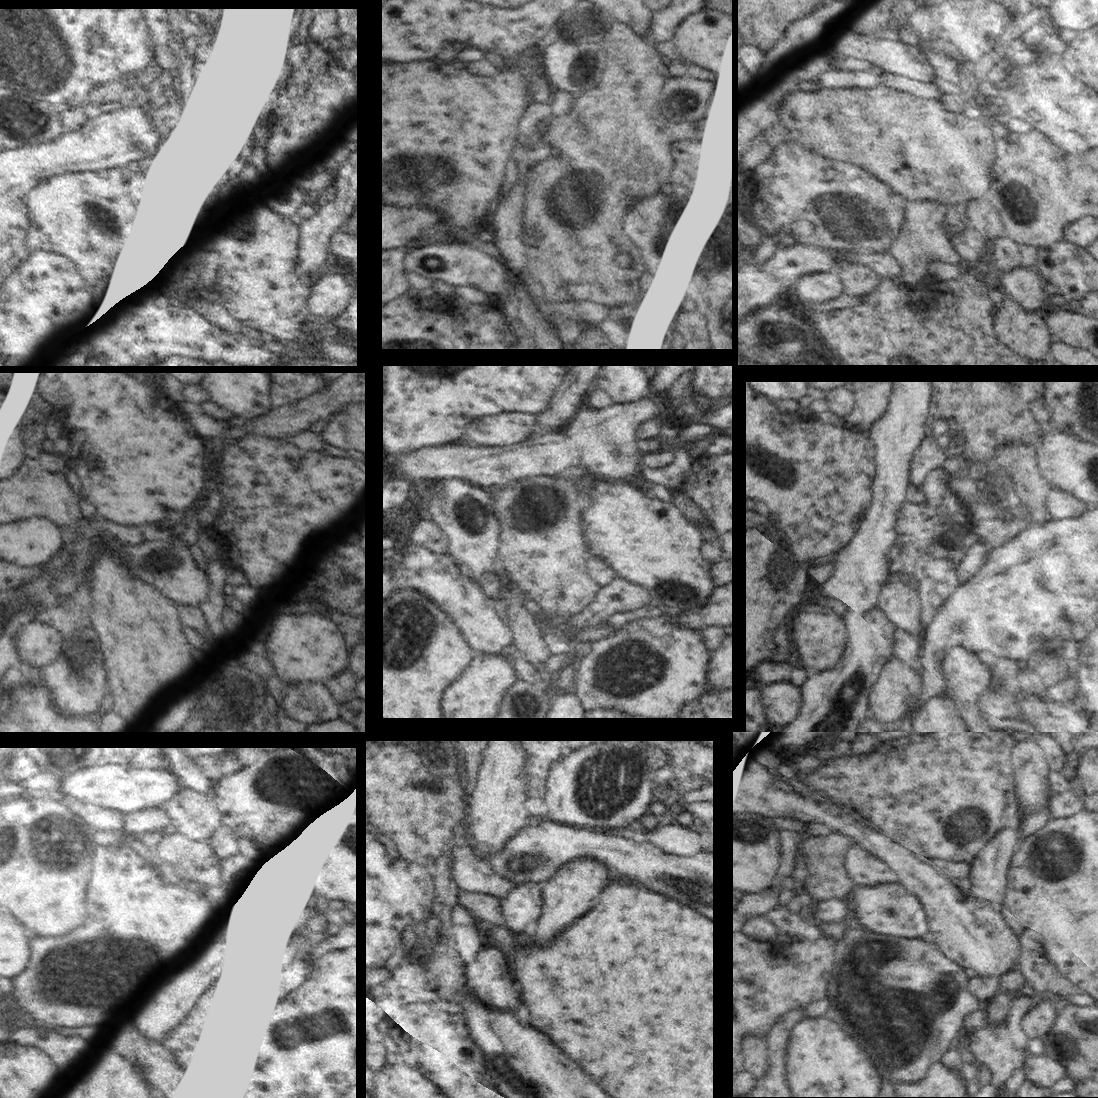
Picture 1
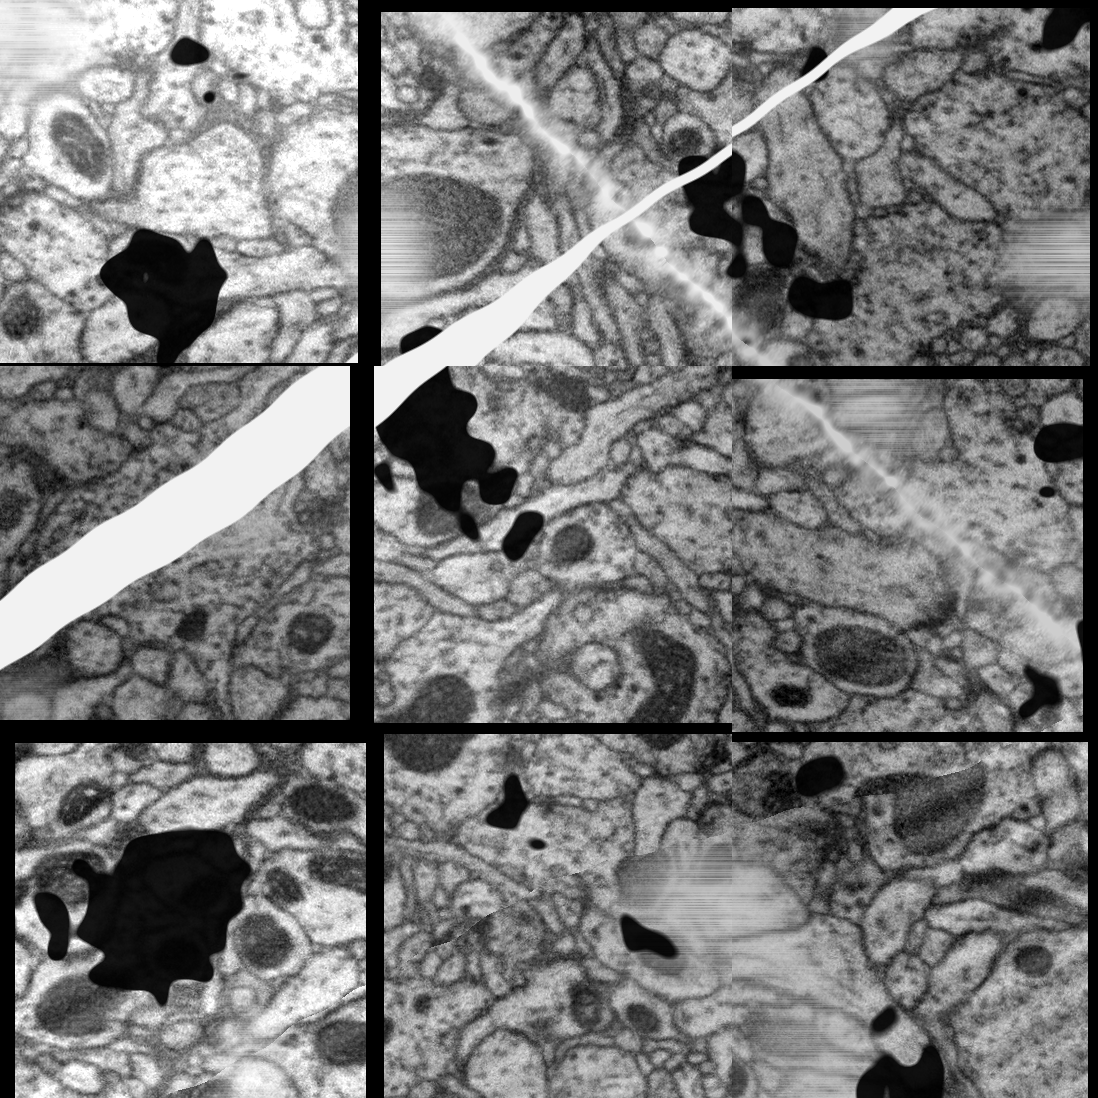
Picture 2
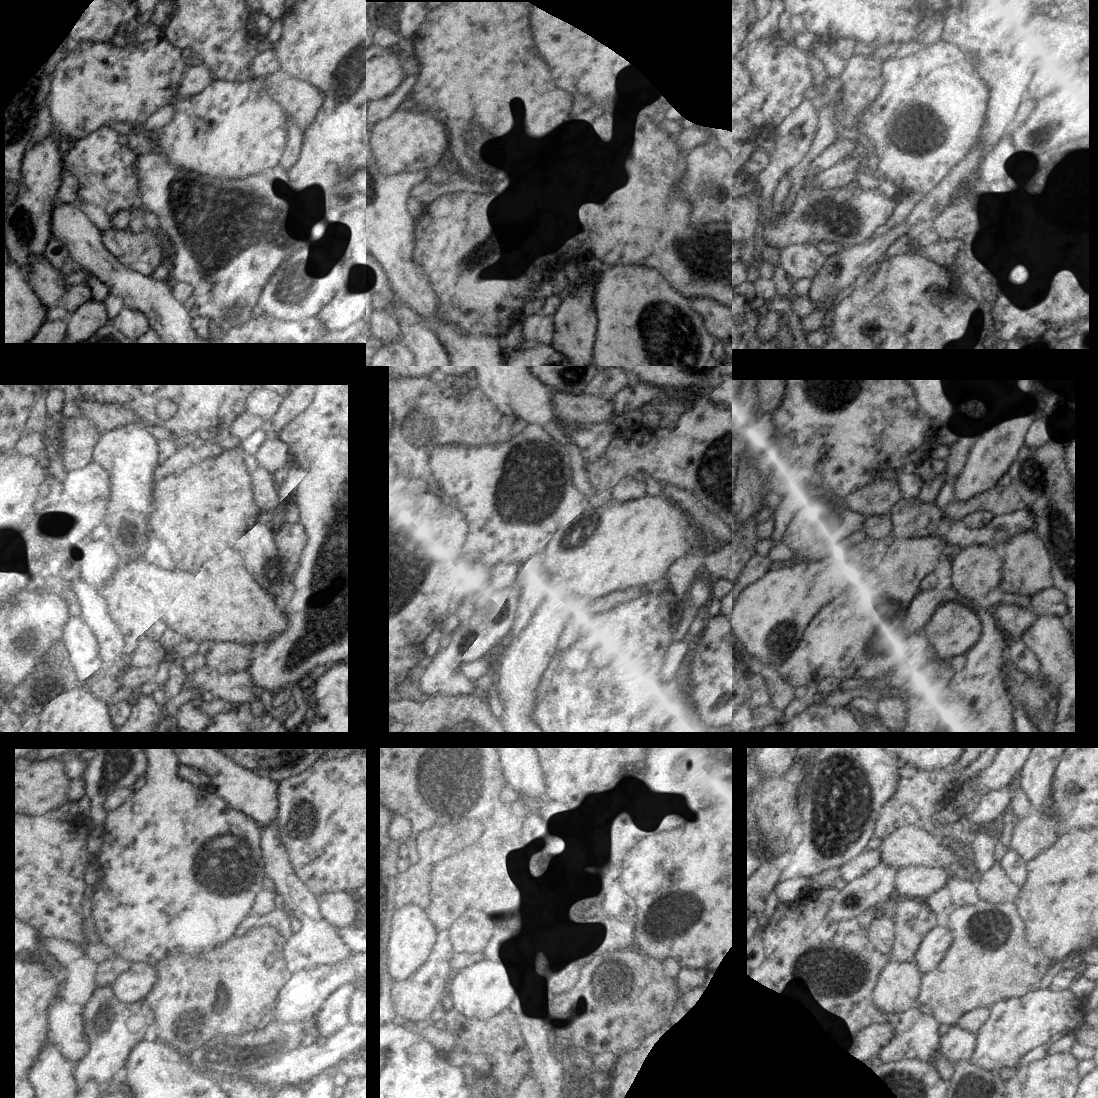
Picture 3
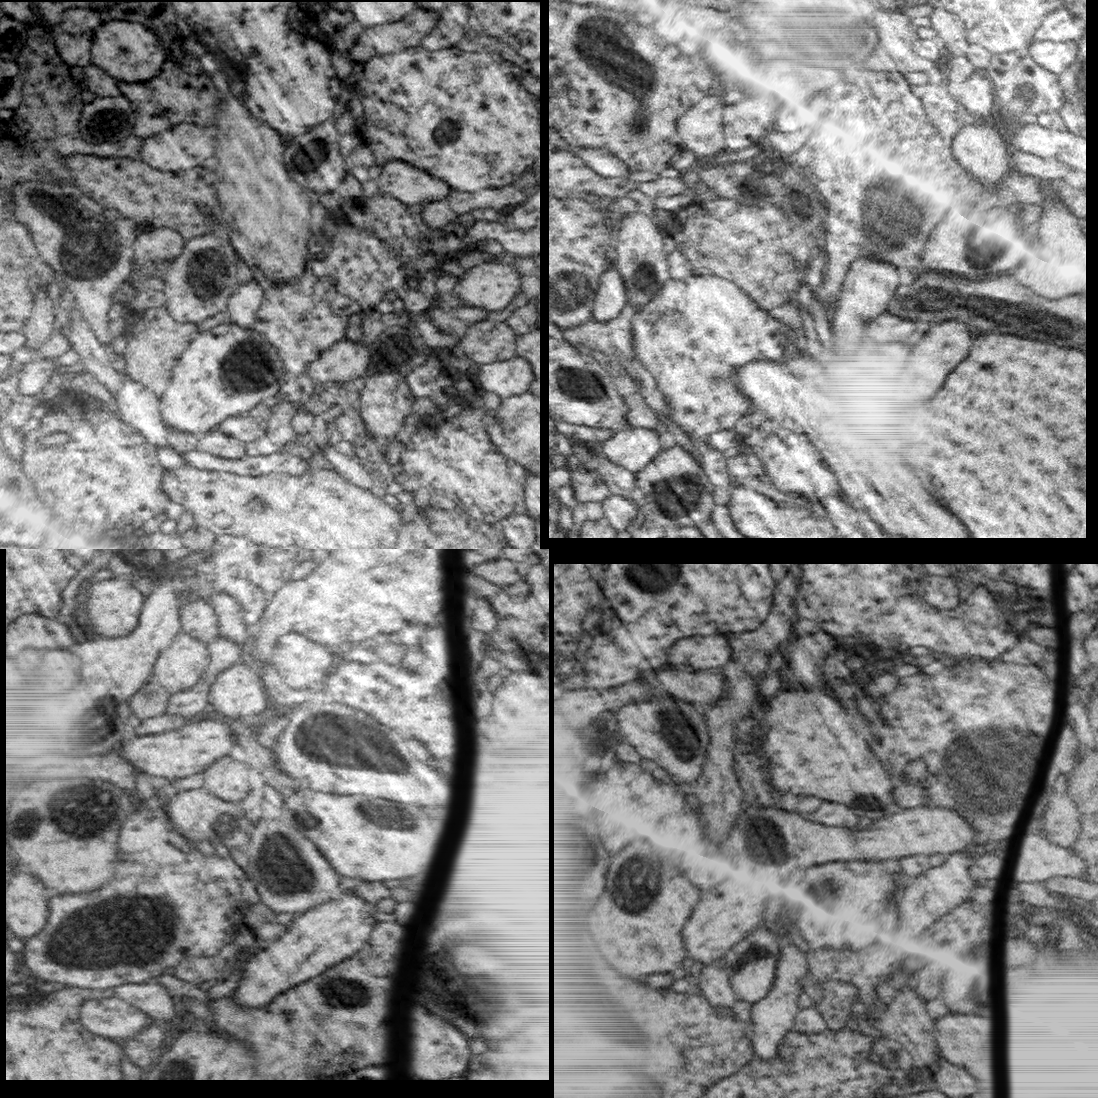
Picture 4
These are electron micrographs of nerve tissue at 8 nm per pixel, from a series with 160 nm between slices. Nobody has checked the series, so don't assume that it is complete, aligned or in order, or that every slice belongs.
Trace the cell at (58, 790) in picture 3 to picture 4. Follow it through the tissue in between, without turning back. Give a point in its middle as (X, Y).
(795, 533)

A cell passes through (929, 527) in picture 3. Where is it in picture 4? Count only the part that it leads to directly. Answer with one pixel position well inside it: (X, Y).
(227, 776)

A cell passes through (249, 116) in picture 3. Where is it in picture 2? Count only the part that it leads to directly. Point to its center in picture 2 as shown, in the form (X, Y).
(508, 1074)

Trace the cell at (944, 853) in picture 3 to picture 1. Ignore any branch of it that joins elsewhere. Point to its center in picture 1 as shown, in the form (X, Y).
(1026, 332)

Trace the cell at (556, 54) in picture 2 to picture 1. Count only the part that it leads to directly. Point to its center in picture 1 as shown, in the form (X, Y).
(420, 133)

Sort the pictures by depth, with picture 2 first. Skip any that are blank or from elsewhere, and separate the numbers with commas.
2, 4, 1, 3

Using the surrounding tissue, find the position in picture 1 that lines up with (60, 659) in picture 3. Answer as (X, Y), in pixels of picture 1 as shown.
(200, 703)

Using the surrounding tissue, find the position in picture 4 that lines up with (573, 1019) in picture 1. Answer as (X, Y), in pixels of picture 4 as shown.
(942, 457)

